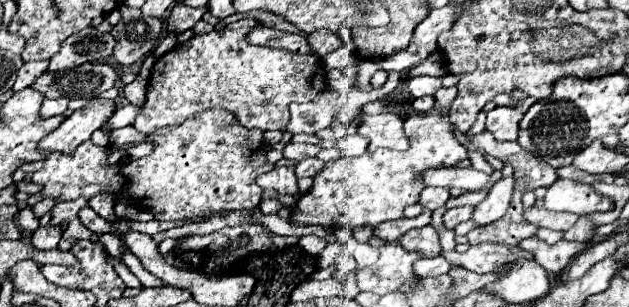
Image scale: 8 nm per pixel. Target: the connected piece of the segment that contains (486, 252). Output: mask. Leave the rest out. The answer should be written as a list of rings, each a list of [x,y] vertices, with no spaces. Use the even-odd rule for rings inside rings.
[[[480,243],[476,247],[470,247],[466,253],[442,253],[452,265],[464,267],[468,271],[474,273],[488,273],[488,271],[496,271],[500,265],[504,263],[512,263],[516,259],[534,259],[532,253],[520,249],[518,245],[508,247],[508,245],[500,245],[500,243]]]

